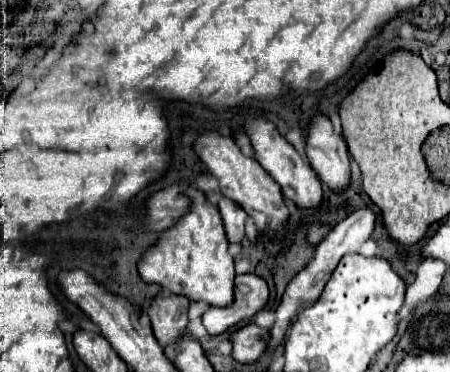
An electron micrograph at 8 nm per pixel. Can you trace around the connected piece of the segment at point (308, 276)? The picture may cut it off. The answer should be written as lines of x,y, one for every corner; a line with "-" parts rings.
356,210
356,212
352,212
348,218
344,218
342,222
338,222
338,224
328,232
328,236
316,246
314,260
312,260
304,270
300,270
300,272
290,280
290,284
288,284
286,290
284,290
282,302
280,302
280,306
276,308
276,322
274,322
274,326
270,328
270,340
268,340
268,348
266,348
268,354
272,354
272,352
282,344
282,340
286,338
286,330
288,330
290,322
300,314
300,310
312,306
312,302
320,296
322,288
326,286
326,282
328,282
328,278
332,276
332,272
334,272
336,264
340,262
340,258
342,258
344,254
358,254
358,252
360,252
360,246
370,238
370,234
372,234
372,230
374,230
374,222
376,222
376,218
374,218
372,210

